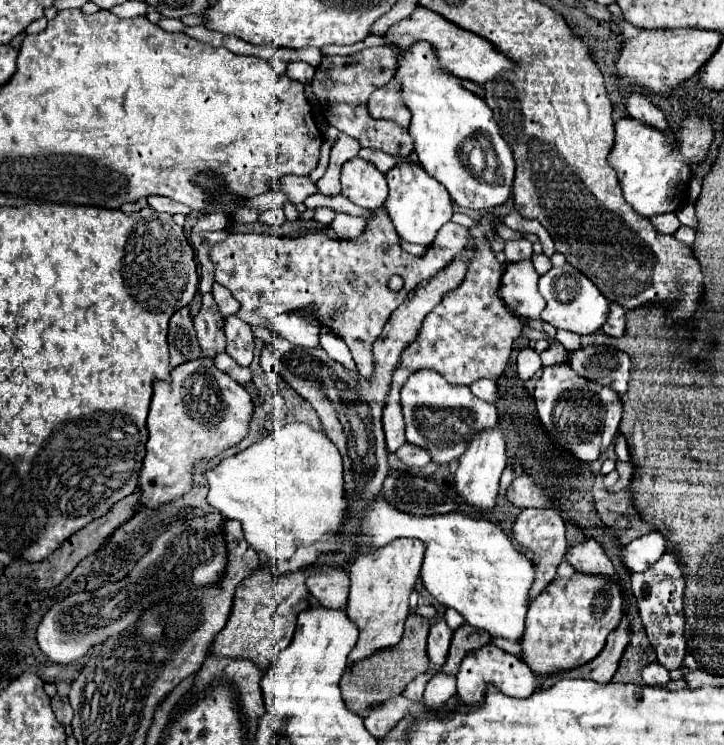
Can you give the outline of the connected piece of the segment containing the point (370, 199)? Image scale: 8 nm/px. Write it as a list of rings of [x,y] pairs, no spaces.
[[[354,157],[342,167],[342,193],[360,207],[378,209],[388,197],[386,177],[372,163]]]

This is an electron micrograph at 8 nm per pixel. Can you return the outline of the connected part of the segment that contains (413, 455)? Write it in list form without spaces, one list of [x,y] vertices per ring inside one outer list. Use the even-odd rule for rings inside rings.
[[[404,443],[398,451],[396,451],[396,455],[408,465],[408,467],[426,467],[430,461],[432,461],[432,457],[430,457],[430,453],[428,451],[424,451],[424,449],[420,449],[420,447],[416,447],[416,445],[412,445],[412,443]]]

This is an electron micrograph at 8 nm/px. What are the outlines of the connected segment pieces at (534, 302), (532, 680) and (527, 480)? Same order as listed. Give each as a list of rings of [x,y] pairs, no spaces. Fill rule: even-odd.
[[[532,261],[508,263],[500,285],[502,301],[522,319],[538,319],[546,301],[538,291],[538,273]]]
[[[492,643],[484,645],[478,651],[468,653],[456,677],[458,677],[458,697],[464,705],[480,705],[480,697],[484,697],[484,685],[496,685],[496,689],[500,689],[504,695],[518,699],[530,697],[532,689],[536,689],[536,675],[530,671],[530,667],[518,657],[502,651]]]
[[[520,475],[512,481],[512,485],[506,491],[508,501],[514,507],[526,509],[526,507],[550,507],[552,501],[550,497],[546,497],[546,491],[540,489],[538,485],[534,485],[532,477],[528,475]]]

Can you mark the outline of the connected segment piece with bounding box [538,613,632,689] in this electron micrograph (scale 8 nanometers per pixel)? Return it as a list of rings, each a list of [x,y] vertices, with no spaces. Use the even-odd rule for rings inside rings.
[[[624,613],[620,625],[616,627],[614,635],[608,635],[608,641],[606,641],[606,647],[602,649],[602,653],[582,665],[582,667],[576,667],[572,671],[564,671],[560,675],[554,675],[554,677],[548,677],[544,681],[538,683],[540,689],[548,689],[548,685],[554,685],[556,681],[564,679],[564,677],[570,677],[570,679],[590,679],[590,681],[596,681],[596,683],[608,683],[612,681],[616,669],[618,669],[618,663],[622,659],[622,653],[624,649],[628,647],[630,643],[630,629],[632,629],[632,621],[628,617],[628,613]]]

